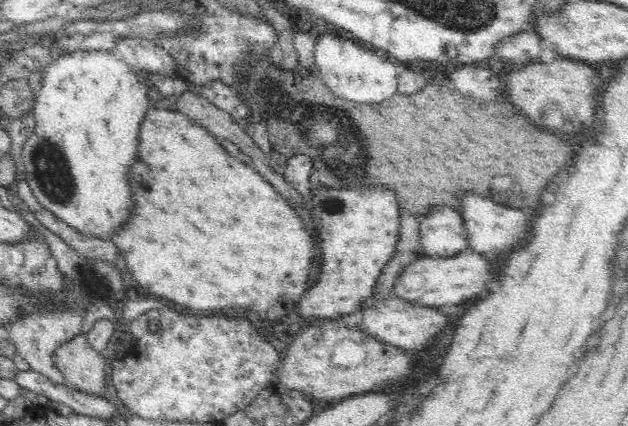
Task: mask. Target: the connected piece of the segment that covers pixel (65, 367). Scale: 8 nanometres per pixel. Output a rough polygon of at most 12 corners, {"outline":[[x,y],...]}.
{"outline":[[78,335],[53,353],[70,387],[102,396],[108,361]]}

